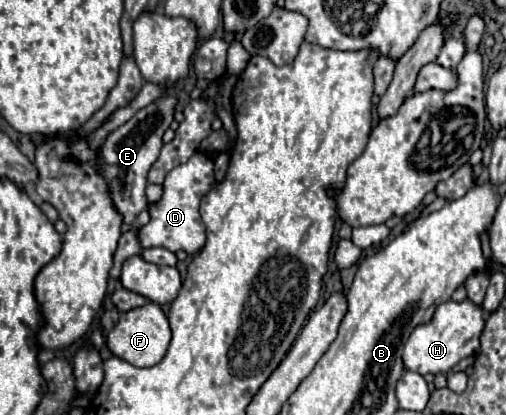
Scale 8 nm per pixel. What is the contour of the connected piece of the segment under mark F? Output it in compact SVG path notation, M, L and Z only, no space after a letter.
M146 302L140 308L124 312L118 324L106 336L106 344L118 358L130 362L132 366L154 366L160 362L170 346L170 326L166 314L160 310L158 304Z

